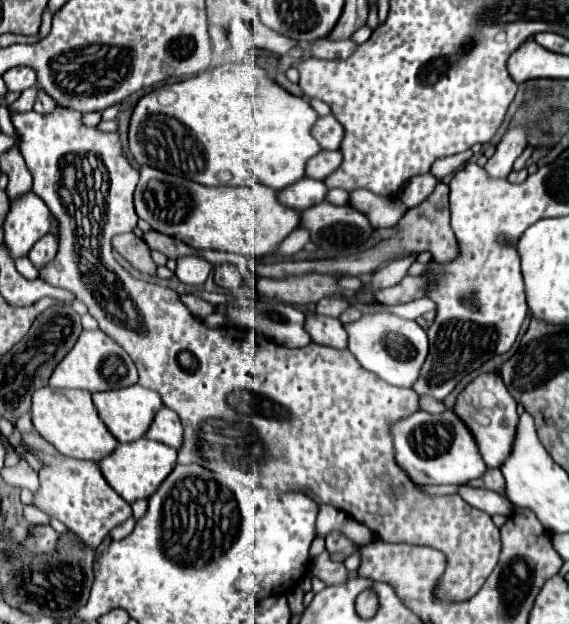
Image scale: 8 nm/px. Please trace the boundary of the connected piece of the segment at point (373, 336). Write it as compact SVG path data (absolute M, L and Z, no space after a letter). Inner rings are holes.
M375 313L363 315L359 321L345 325L345 329L349 333L349 351L361 363L361 367L395 387L411 389L415 385L429 353L429 339L423 327L419 327L415 321L407 321L389 313Z

